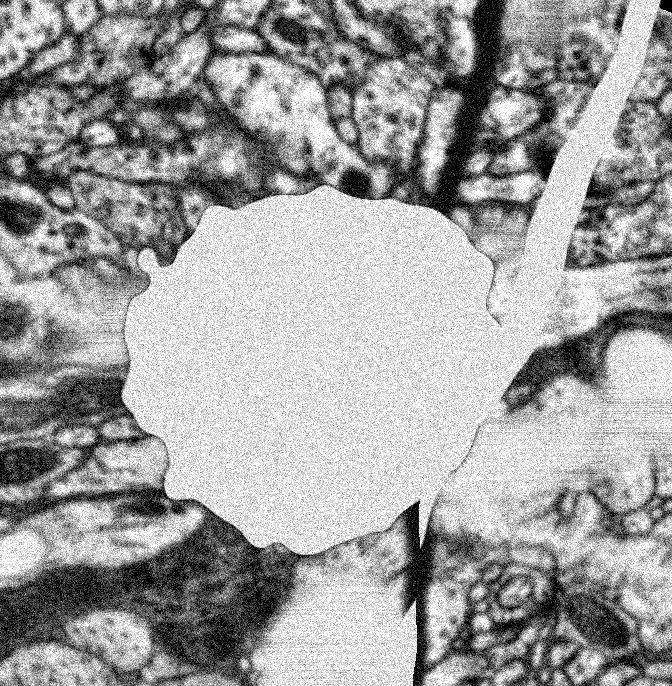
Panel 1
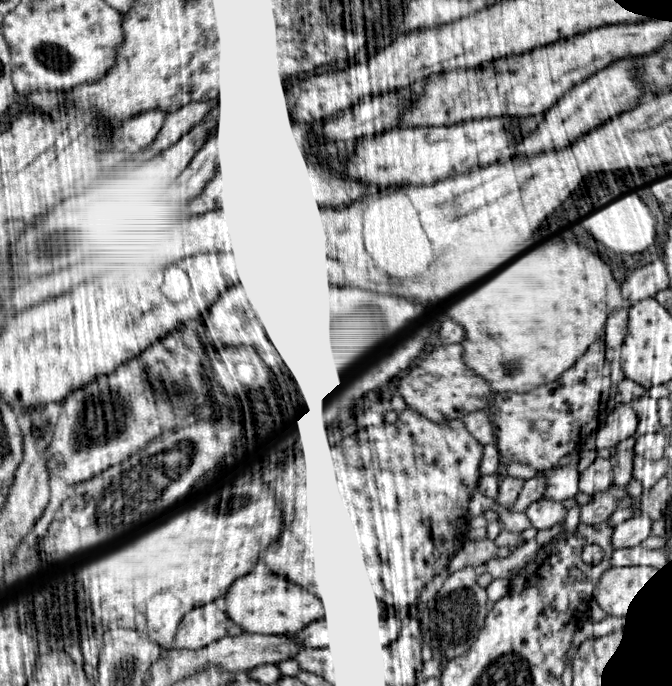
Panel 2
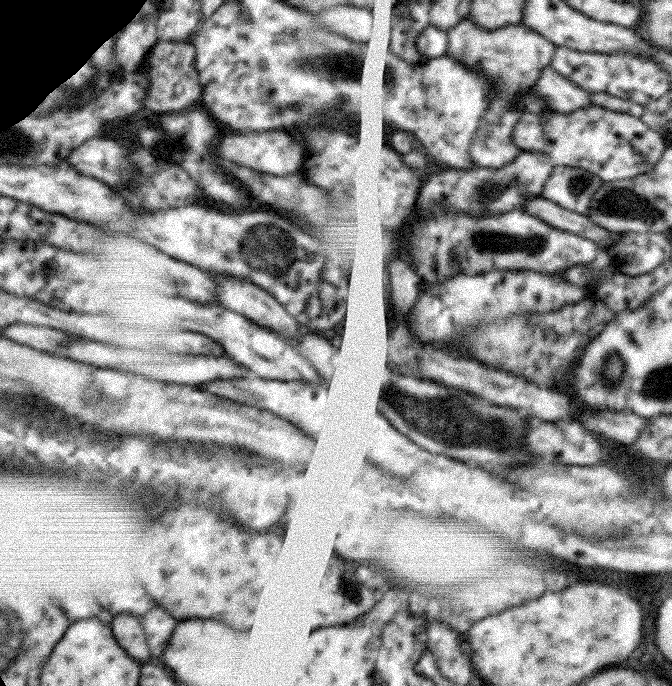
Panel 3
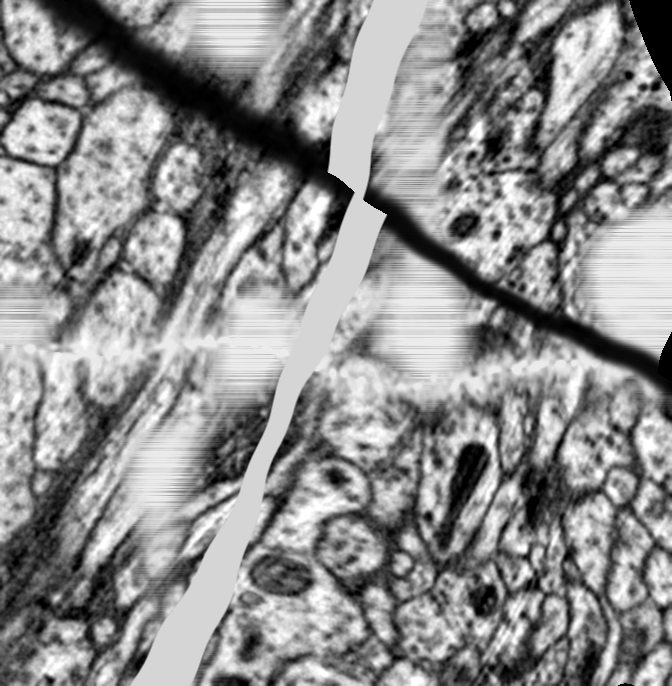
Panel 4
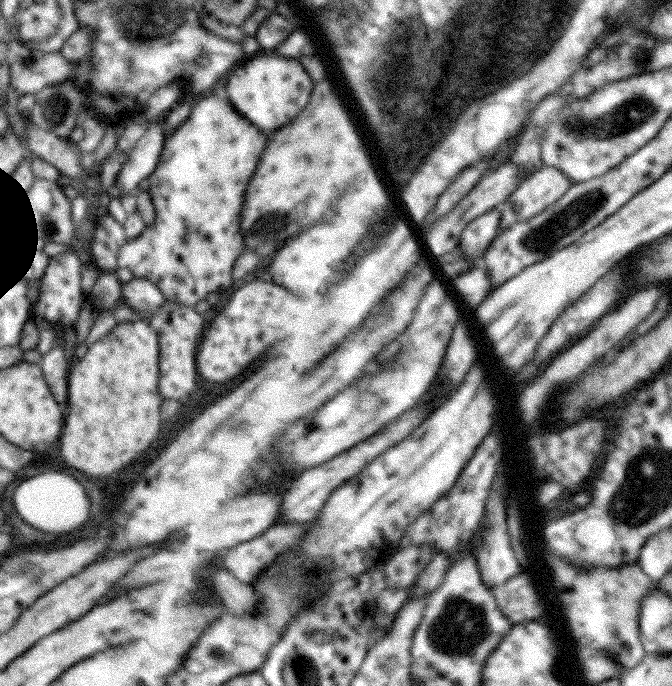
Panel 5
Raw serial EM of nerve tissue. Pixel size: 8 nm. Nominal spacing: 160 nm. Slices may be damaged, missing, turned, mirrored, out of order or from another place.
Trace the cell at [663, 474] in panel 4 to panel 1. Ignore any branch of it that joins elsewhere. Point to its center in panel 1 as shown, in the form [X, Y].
[4, 15]

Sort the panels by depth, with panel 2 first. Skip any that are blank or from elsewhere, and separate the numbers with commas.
2, 5, 3, 4, 1

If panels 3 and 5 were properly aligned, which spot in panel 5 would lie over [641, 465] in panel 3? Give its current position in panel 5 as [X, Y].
[218, 525]

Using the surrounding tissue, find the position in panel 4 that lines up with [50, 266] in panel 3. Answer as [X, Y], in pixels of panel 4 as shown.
[449, 155]

